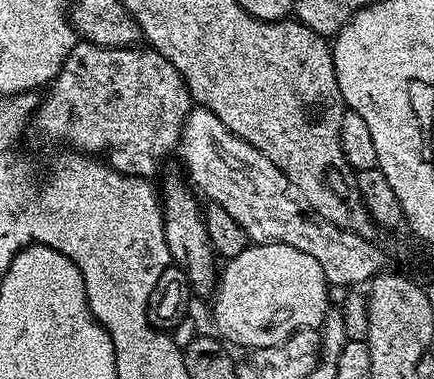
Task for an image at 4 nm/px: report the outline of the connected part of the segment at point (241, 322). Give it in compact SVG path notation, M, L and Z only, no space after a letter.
M249 243L248 248L233 260L227 261L219 273L214 299L211 301L212 316L216 319L215 331L229 345L237 344L240 348L248 348L247 350L274 346L290 338L298 330L319 329L330 311L328 291L330 285L324 277L322 266L318 266L318 262L310 254L302 254L302 250L294 250L294 246L285 244Z

